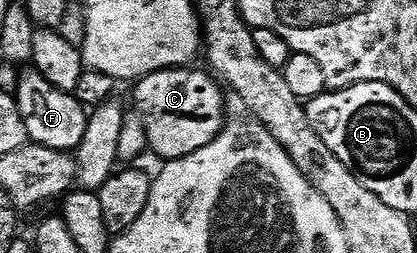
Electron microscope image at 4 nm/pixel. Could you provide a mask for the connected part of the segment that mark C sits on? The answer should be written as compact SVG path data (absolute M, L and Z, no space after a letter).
M196 69L155 70L135 83L134 113L142 116L149 151L164 162L198 152L198 148L214 141L226 125L226 94L209 73Z

